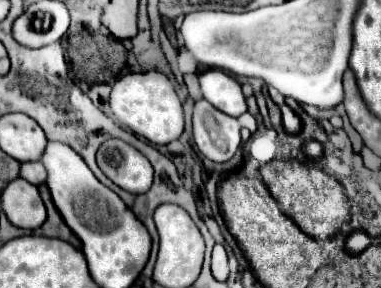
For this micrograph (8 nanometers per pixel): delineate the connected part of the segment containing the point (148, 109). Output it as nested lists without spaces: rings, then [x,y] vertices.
[[[147,71],[147,73],[129,73],[115,81],[111,99],[109,99],[111,111],[117,117],[117,121],[125,127],[129,127],[133,133],[145,137],[147,141],[155,145],[167,145],[181,137],[185,127],[183,117],[183,105],[175,93],[175,87],[171,85],[169,77],[165,77],[159,71]]]

